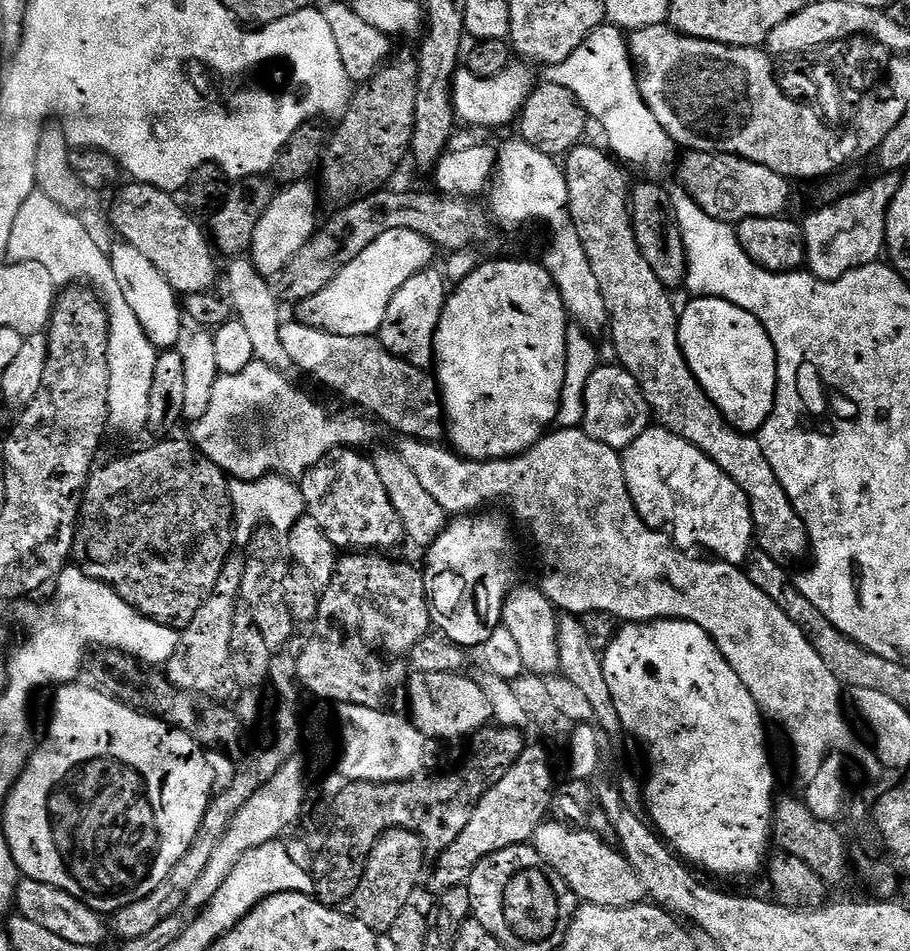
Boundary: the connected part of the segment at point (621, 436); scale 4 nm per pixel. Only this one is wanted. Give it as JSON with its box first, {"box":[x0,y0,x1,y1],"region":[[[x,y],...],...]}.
{"box":[584,363,654,450],"region":[[[605,363],[590,374],[584,394],[584,433],[602,446],[623,450],[634,442],[653,423],[654,417],[638,382],[626,369],[615,363]]]}

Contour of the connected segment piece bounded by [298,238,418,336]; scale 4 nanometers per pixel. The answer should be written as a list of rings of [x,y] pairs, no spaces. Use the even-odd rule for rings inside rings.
[[[395,238],[388,240],[388,244],[362,250],[354,262],[342,266],[338,278],[334,278],[326,290],[314,294],[314,298],[300,301],[299,323],[339,336],[376,336],[382,326],[382,318],[386,318],[386,306],[390,306],[390,298],[394,298],[402,282],[406,282],[406,278],[418,270],[417,265],[408,264],[408,260],[410,254],[400,248]]]

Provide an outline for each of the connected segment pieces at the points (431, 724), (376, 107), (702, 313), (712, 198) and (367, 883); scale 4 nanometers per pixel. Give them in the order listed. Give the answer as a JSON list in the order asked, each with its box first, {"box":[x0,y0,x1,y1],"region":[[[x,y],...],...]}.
[{"box":[406,673,492,741],"region":[[[413,673],[408,680],[406,692],[410,698],[411,719],[417,730],[437,741],[454,740],[462,736],[469,737],[485,727],[492,718],[489,699],[479,681],[456,673],[422,674]]]},{"box":[318,51,418,196],"region":[[[411,51],[398,52],[396,60],[395,56],[389,59],[353,91],[352,101],[335,125],[336,133],[327,137],[318,177],[325,190],[336,196],[381,191],[399,170],[400,163],[409,159],[416,125],[418,66]]]},{"box":[678,296,776,434],"region":[[[713,296],[692,298],[689,301],[679,313],[678,327],[680,349],[684,351],[694,378],[733,428],[745,434],[759,433],[762,425],[770,418],[776,401],[776,351],[774,342],[770,342],[770,334],[766,334],[762,322],[758,322],[754,314],[730,302]]]},{"box":[679,150,793,226],"region":[[[688,150],[683,156],[679,161],[679,183],[688,196],[694,198],[694,202],[702,206],[706,214],[710,214],[710,218],[735,226],[746,218],[784,216],[787,213],[793,188],[788,177],[772,172],[761,164],[743,160],[740,156],[721,152]]]},{"box":[350,828,426,934],"region":[[[391,828],[375,839],[371,854],[368,855],[358,890],[350,901],[350,910],[356,920],[369,926],[377,934],[387,934],[395,919],[411,905],[416,883],[424,866],[426,849],[420,836],[405,828]]]}]

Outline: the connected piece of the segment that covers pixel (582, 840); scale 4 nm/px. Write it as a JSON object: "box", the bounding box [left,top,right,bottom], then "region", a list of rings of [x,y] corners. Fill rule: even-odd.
{"box":[534,822,645,908],"region":[[[545,822],[538,826],[534,847],[550,866],[554,866],[554,870],[558,870],[558,874],[562,874],[577,901],[594,906],[623,908],[625,904],[641,903],[645,895],[640,879],[636,877],[636,872],[619,847],[604,844],[602,838],[592,832],[573,830],[565,824]]]}

